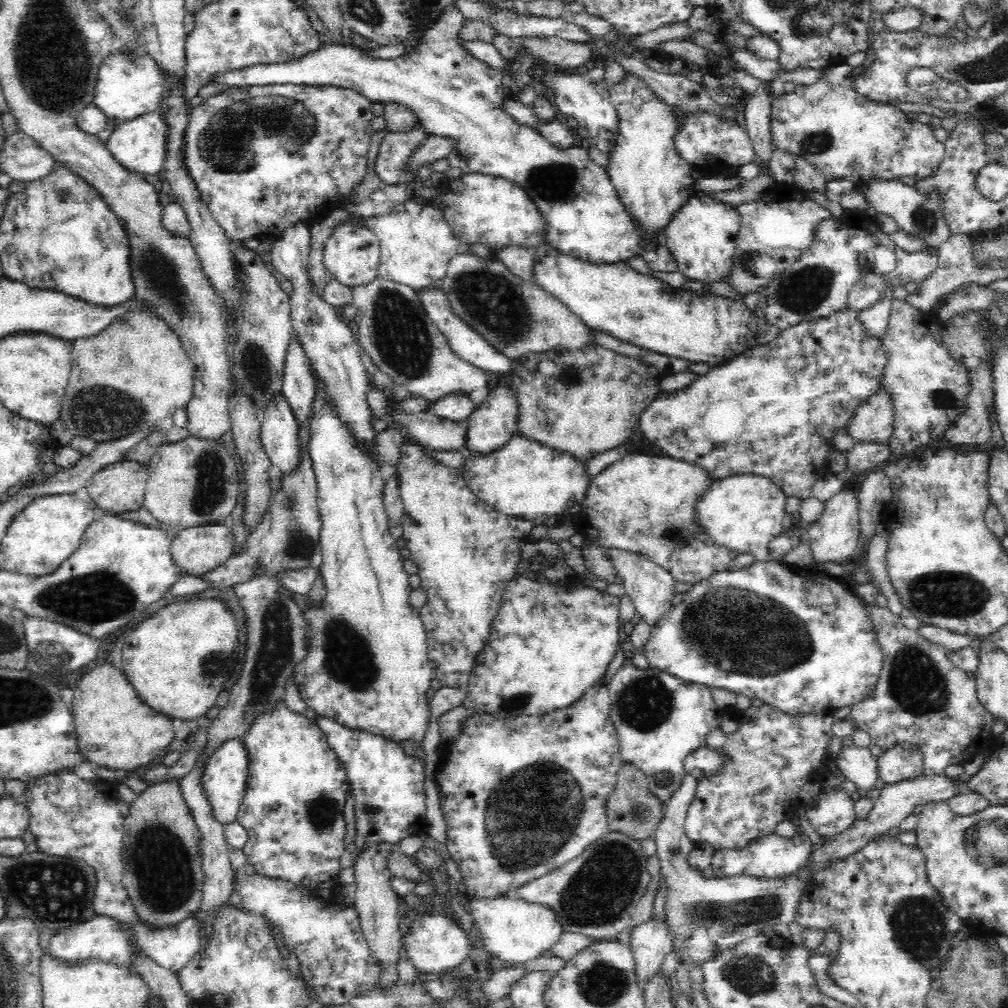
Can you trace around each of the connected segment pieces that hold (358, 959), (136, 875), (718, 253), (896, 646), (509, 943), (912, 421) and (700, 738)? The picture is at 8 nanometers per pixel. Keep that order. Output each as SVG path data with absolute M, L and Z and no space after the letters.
M233 873L231 885L232 890L241 898L241 910L263 918L270 932L276 934L278 930L282 934L282 946L288 950L288 954L294 954L294 958L300 964L298 977L307 988L310 1003L317 1001L327 1006L340 1006L350 1002L352 998L374 990L373 984L379 968L369 953L366 939L360 930L359 918L356 918L356 912L352 908L346 908L346 912L336 914L328 912L326 908L316 906L316 898L308 894L308 887L258 873L253 875Z
M178 781L152 785L131 802L129 815L123 822L121 848L124 872L121 881L135 906L135 913L146 928L162 930L198 915L205 882L200 838L199 828L178 789Z
M696 191L676 212L666 226L666 246L678 264L678 271L688 281L705 286L728 283L733 274L733 255L736 251L740 221L730 204L718 201L708 193Z
M859 599L863 603L863 607L866 609L868 616L873 622L873 628L876 631L877 641L882 647L883 654L883 666L876 683L876 688L872 691L872 694L862 702L851 706L851 714L848 719L853 720L854 724L858 726L858 729L864 730L871 738L871 744L875 744L884 752L889 750L898 742L911 742L922 750L923 755L923 772L924 775L944 774L944 770L949 765L962 765L969 762L974 756L982 752L986 746L988 746L988 740L992 733L993 723L996 721L995 717L986 709L983 702L980 702L978 693L976 692L975 673L969 673L962 669L956 668L953 662L949 659L949 651L942 648L940 645L931 643L928 639L925 639L920 633L918 628L909 629L908 626L902 623L899 615L893 614L888 607L876 607L872 604L866 604L864 600Z
M510 896L468 898L474 932L480 940L482 950L489 959L502 967L524 967L527 962L542 957L544 950L550 950L559 941L563 928L556 915L545 906L530 904Z
M906 299L892 300L888 326L883 330L884 336L880 341L885 363L877 392L889 394L893 433L888 445L892 454L899 455L944 437L948 425L963 410L970 381L966 367L950 358L937 333L930 330L928 318L910 306Z
M626 662L614 674L609 683L610 723L615 728L619 741L620 759L640 770L648 782L649 790L662 803L666 804L680 789L687 776L683 761L688 754L705 744L710 730L718 728L718 718L723 714L712 698L709 687L698 683L688 683L654 668L640 669Z

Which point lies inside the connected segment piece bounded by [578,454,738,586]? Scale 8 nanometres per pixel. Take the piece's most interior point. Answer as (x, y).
(640, 503)

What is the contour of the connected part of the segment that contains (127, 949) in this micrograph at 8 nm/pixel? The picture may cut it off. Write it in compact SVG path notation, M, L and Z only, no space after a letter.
M96 915L92 920L81 922L63 928L54 934L50 939L48 952L50 956L57 961L65 962L66 964L78 964L91 959L100 960L102 962L116 963L121 967L132 966L131 964L131 946L129 946L129 932L121 932L112 922L111 918L104 915Z

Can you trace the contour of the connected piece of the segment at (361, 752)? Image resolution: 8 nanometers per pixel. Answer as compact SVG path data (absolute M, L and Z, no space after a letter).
M315 718L317 726L324 732L327 742L345 770L348 779L348 790L354 798L354 846L358 855L366 850L366 846L372 844L396 844L410 835L420 835L427 832L428 821L426 821L426 794L424 784L425 762L420 758L408 756L402 748L384 736L375 736L364 730L352 730L350 727L342 726L332 718Z

